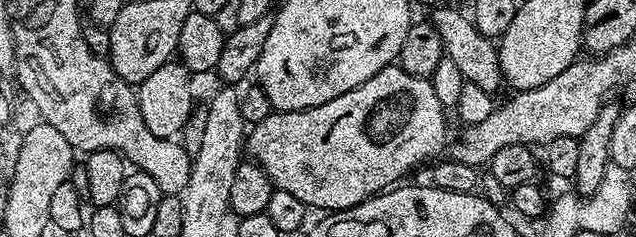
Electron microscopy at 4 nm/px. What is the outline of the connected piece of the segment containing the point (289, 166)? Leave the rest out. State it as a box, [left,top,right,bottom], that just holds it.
[244,63,447,211]

